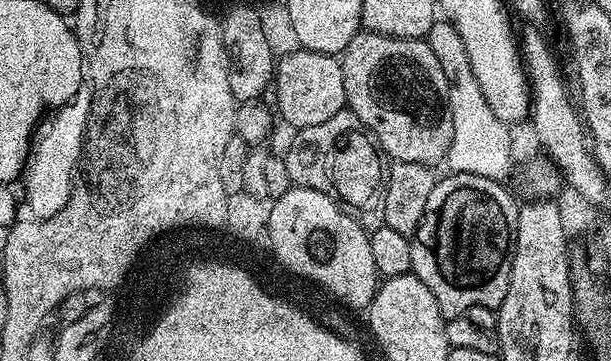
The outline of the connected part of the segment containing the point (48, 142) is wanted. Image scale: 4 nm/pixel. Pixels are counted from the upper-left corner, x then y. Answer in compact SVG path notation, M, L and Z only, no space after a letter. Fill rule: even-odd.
M83 83L74 98L69 99L64 106L56 108L50 117L44 118L38 124L25 170L25 182L27 181L25 189L32 218L53 217L55 213L61 212L63 206L70 200L85 141L86 121L92 100L92 88Z

